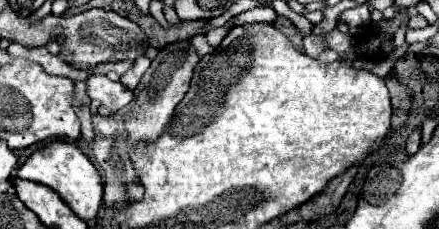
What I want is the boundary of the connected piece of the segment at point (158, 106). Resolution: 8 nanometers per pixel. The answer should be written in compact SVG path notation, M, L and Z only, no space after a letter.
M188 39L166 45L164 49L160 49L160 53L156 55L156 59L150 65L150 69L144 73L140 85L134 89L136 97L132 99L132 103L128 103L126 107L122 107L120 111L116 111L112 115L96 113L92 117L92 125L94 125L94 133L96 133L92 153L100 165L100 169L104 171L104 205L106 207L110 207L114 203L124 205L128 201L124 183L138 181L138 175L132 167L128 153L138 141L154 141L162 133L162 129L166 127L168 119L174 113L174 107L188 93L192 73L194 73L194 67L198 65L198 61L200 61L200 57Z

